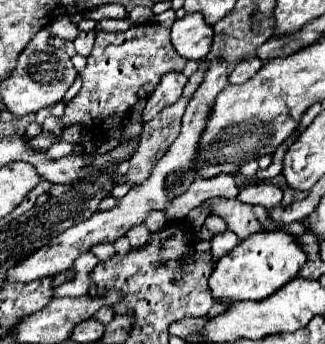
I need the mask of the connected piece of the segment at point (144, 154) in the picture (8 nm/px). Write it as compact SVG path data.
M207 58L205 60L201 60L201 68L189 78L189 82L187 82L187 86L185 86L185 90L183 90L183 94L181 94L181 98L173 104L173 106L169 106L169 108L163 108L153 120L149 120L149 122L145 122L143 124L143 132L141 132L141 136L139 136L139 148L137 148L137 152L131 156L131 168L129 168L129 172L125 174L125 184L127 186L131 186L131 188L135 188L135 186L139 186L139 184L143 184L147 178L149 178L149 174L153 172L153 168L155 168L155 164L163 158L163 154L169 150L169 146L175 142L175 138L179 136L179 130L181 130L181 116L183 116L183 110L185 110L185 106L187 106L187 102L191 100L191 94L195 92L195 86L199 86L199 82L203 80L203 70L205 70L205 62L207 62Z

